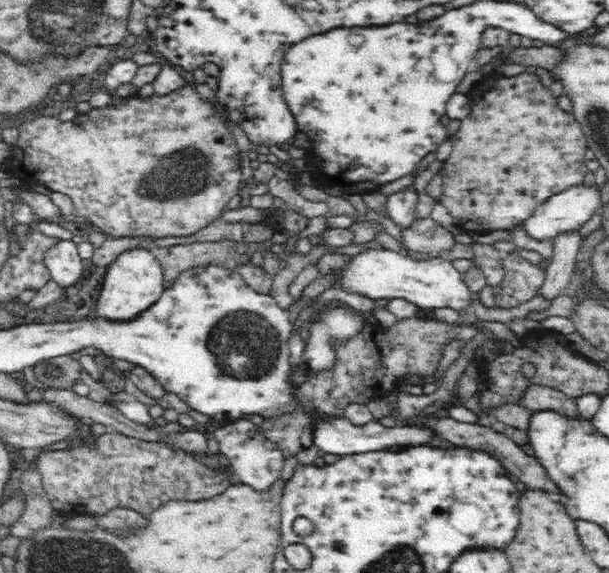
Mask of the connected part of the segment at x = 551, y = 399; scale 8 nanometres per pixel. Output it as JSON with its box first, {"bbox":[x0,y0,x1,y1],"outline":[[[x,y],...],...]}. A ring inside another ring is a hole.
{"bbox":[522,384,582,419],"outline":[[[531,384],[522,397],[522,405],[533,412],[555,411],[571,418],[582,419],[578,405],[573,398],[547,386]]]}

